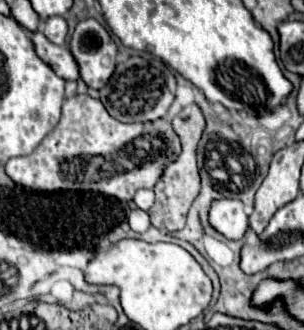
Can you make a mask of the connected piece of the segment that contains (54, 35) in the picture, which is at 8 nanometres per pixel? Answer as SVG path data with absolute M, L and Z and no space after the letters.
M51 16L43 24L43 34L53 44L63 44L67 36L67 22L61 16Z

